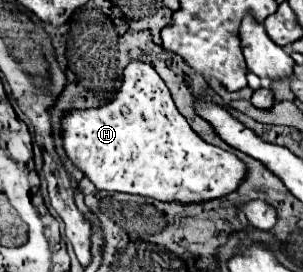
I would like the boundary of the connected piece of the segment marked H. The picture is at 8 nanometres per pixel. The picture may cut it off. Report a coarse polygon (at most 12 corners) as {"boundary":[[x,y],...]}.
{"boundary":[[145,62],[113,102],[63,112],[67,158],[99,190],[163,202],[233,192]]}

